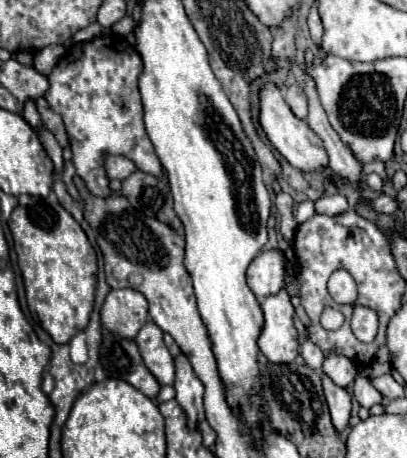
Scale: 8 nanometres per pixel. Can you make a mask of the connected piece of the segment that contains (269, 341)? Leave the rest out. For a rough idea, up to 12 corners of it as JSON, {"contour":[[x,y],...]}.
{"contour":[[289,292],[261,300],[259,350],[271,362],[299,354]]}

